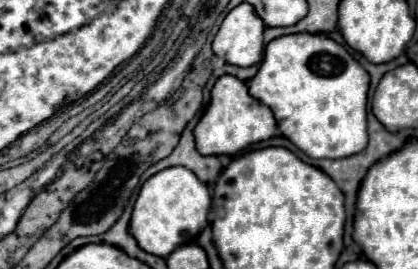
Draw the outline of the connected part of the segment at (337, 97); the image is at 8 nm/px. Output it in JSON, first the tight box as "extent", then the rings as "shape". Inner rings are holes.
{"extent":[247,34,369,158],"shape":[[[289,34],[271,40],[265,46],[265,58],[253,80],[247,82],[249,94],[271,108],[277,126],[309,158],[347,158],[367,146],[367,90],[369,74],[353,56],[325,34]]]}

